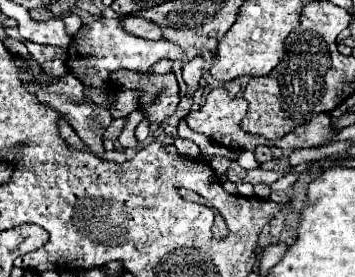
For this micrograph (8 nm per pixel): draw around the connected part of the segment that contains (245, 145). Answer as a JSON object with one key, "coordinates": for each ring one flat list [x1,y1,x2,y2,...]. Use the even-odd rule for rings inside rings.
{"coordinates":[[216,88,216,90,212,90,212,92,206,96,206,104,204,104,200,110,190,112,184,120,186,120,186,124,188,124,194,132,202,132,202,134,206,134,208,138,212,138,214,142,218,142,218,144,222,144,222,146,226,146,226,148,230,148,230,150,236,150,236,152,254,150,254,148,260,146,260,144,270,146,270,142,268,142,266,138,242,132,240,120,244,118,246,108,248,108,248,102,246,102,244,98,230,98,230,96,228,96,228,90]]}

